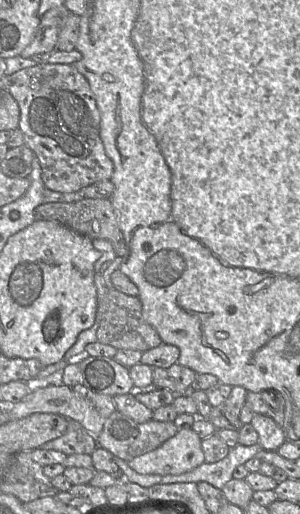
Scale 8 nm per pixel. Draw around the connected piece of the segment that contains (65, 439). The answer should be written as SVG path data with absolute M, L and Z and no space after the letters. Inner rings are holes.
M67 419L68 426L65 433L50 440L39 448L44 450L55 450L65 455L86 454L91 455L98 447L97 439L89 433L79 422Z

